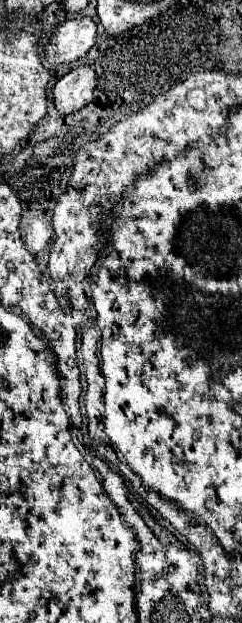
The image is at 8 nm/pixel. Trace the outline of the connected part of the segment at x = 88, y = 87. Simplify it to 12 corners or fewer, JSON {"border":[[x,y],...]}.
{"border":[[76,67],[52,89],[58,113],[92,103],[96,73]]}

